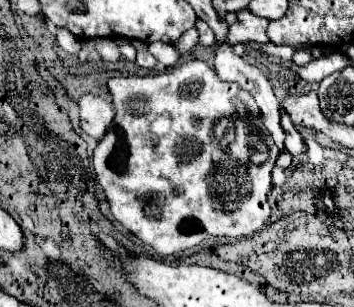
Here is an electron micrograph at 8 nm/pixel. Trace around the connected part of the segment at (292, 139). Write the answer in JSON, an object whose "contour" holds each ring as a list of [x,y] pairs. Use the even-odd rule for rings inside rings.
{"contour":[[[280,107],[280,123],[282,123],[282,129],[284,129],[284,133],[286,133],[286,141],[284,141],[286,149],[292,153],[292,157],[300,155],[300,153],[304,151],[302,135],[298,133],[298,129],[296,129],[294,123],[292,123],[292,119],[288,117],[288,113],[286,113],[282,107]]]}

